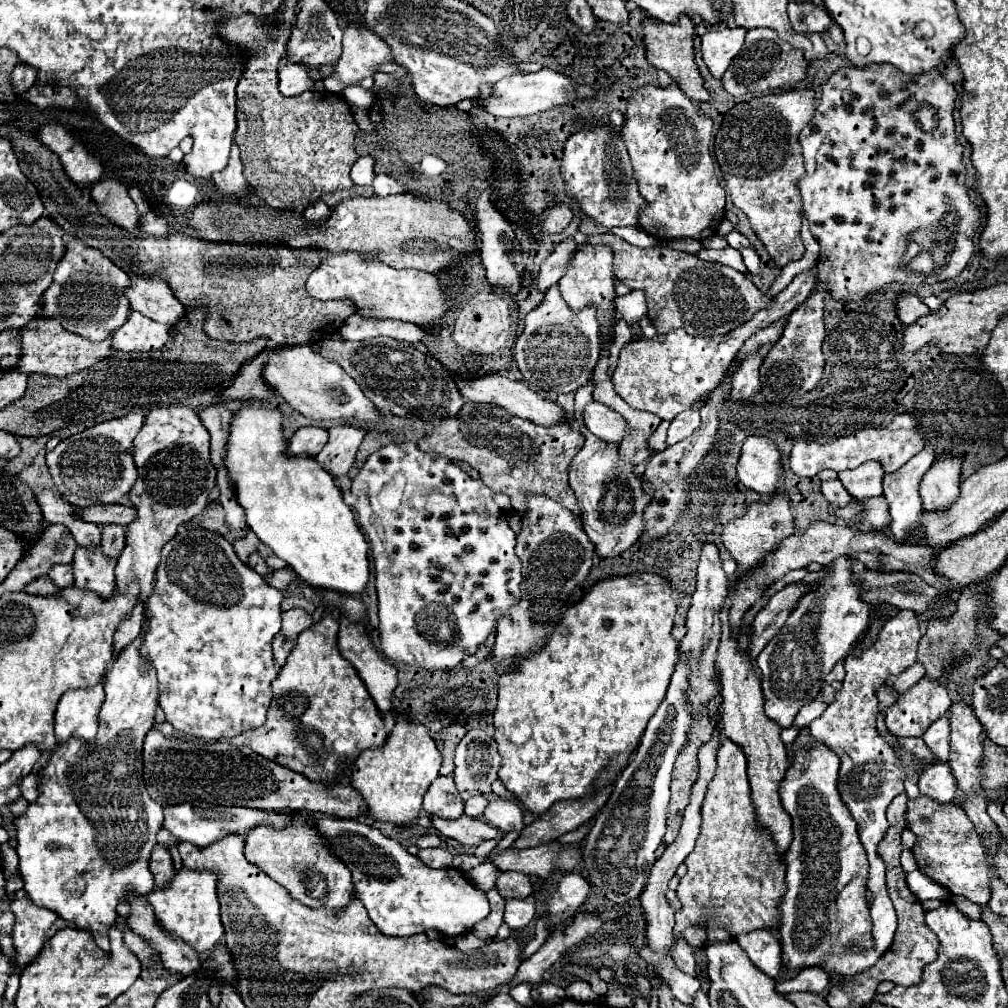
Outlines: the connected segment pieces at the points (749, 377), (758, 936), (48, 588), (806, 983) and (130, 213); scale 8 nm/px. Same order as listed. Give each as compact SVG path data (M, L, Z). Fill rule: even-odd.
M753 351L743 361L743 367L739 367L739 371L735 371L733 381L731 381L733 383L731 385L731 395L735 399L749 397L749 395L759 391L759 369L763 365L763 359L765 357L759 351Z
M759 929L747 935L739 935L737 943L747 951L751 963L769 977L777 977L781 969L781 945L773 937L773 931Z
M43 575L43 577L35 579L35 583L29 583L25 587L25 591L33 593L33 595L55 595L59 591L59 587L55 587L55 583L47 575Z
M819 967L803 969L795 979L779 981L775 983L779 995L787 995L793 991L811 991L811 993L823 993L829 987L829 975L821 971Z
M101 179L89 185L91 197L97 203L99 211L109 217L119 227L125 227L131 233L139 233L139 213L131 197L127 195L125 185L115 179Z

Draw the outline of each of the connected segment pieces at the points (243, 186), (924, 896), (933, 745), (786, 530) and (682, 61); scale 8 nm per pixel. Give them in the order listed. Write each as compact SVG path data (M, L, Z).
M233 143L231 145L231 155L229 155L229 163L223 171L215 173L213 175L213 181L215 185L219 187L219 191L223 195L237 195L237 193L243 193L247 191L247 181L243 177L243 165L241 165L241 159L239 159L239 147Z
M911 871L907 873L907 885L909 889L915 893L915 897L919 901L925 901L929 899L945 899L947 897L947 889L941 887L939 883L931 881L927 875L923 875L921 871Z
M943 715L937 719L927 733L923 733L923 741L927 743L929 751L935 755L935 763L945 763L949 755L949 717Z
M779 493L779 495L763 499L763 501L749 503L741 517L735 517L733 521L729 521L723 527L723 535L721 535L723 545L727 547L727 551L731 553L731 557L737 563L735 579L739 579L739 575L747 575L747 571L751 571L751 567L759 567L759 563L763 561L763 555L767 555L767 551L773 551L775 547L779 547L779 543L787 535L793 535L795 531L797 531L795 519L791 515L789 497L785 497L785 493Z
M683 15L683 19L679 19L679 23L661 23L661 21L655 21L655 19L647 17L641 23L641 27L643 27L643 45L645 45L647 61L651 65L655 65L657 69L669 73L669 77L679 83L681 91L691 101L707 101L709 93L703 87L703 79L699 75L699 69L697 69L695 59L693 59L693 31L695 31L695 23L691 21L691 17Z

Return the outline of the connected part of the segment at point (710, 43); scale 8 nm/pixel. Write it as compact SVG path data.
M715 27L711 31L707 31L701 37L701 53L703 53L703 61L709 67L711 75L715 79L721 79L725 69L729 67L731 59L739 53L739 49L743 47L743 39L745 39L745 29L729 29L729 27Z

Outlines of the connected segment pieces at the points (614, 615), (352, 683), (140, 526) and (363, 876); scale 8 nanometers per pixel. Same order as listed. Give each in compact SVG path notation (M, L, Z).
M631 573L631 575L615 575L615 577L601 579L589 591L585 591L585 595L575 605L571 605L563 613L561 621L555 625L555 631L551 635L549 643L539 653L535 653L529 659L523 659L515 671L509 671L499 677L499 701L497 701L497 709L493 713L493 727L495 727L493 739L497 741L499 755L503 759L503 765L499 769L499 779L529 811L541 815L555 801L579 799L579 797L587 795L587 791L599 789L599 787L611 783L611 779L615 781L617 775L627 767L629 755L639 745L639 739L647 727L647 721L659 707L661 699L665 699L669 679L673 673L673 665L679 659L677 641L671 637L673 615L677 609L671 593L673 593L673 589L667 583L667 579L663 579L661 575L655 575L655 573Z
M325 613L321 621L313 623L309 629L305 629L299 635L297 645L287 657L287 663L283 665L281 673L273 681L273 701L267 711L265 725L229 739L231 743L247 745L255 753L267 759L273 759L279 765L285 765L289 769L303 773L305 777L313 777L325 783L335 781L339 769L345 763L345 757L353 761L365 749L377 749L385 745L387 733L385 733L381 713L375 707L375 701L371 699L355 667L347 659L341 657L339 647L337 647L337 631L339 631L339 621L333 619L329 613Z
M187 405L153 407L149 411L133 441L133 461L139 471L139 479L131 487L129 499L137 515L133 523L127 525L125 549L117 561L115 575L119 589L137 581L141 587L141 599L147 599L153 591L155 569L159 565L163 545L177 533L181 523L191 521L207 507L217 471L209 457L209 433L199 415Z
M315 819L319 833L329 841L333 853L353 873L355 897L363 901L369 917L381 933L393 937L407 937L437 929L447 937L459 937L489 915L487 895L473 887L457 869L431 869L421 863L417 855L381 835L373 825L353 819Z

